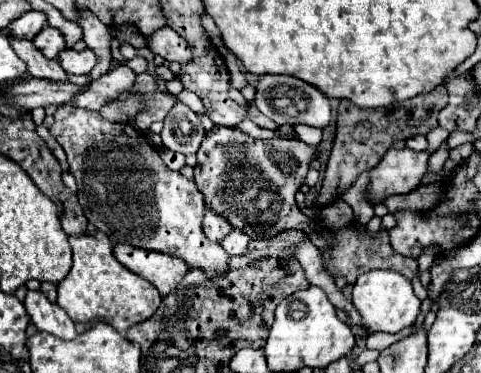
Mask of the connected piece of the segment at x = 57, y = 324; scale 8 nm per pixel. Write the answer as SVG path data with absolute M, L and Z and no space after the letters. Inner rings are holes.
M29 291L25 297L25 309L31 319L31 323L45 333L51 333L59 339L75 339L75 323L71 317L55 303L51 303L41 291Z

